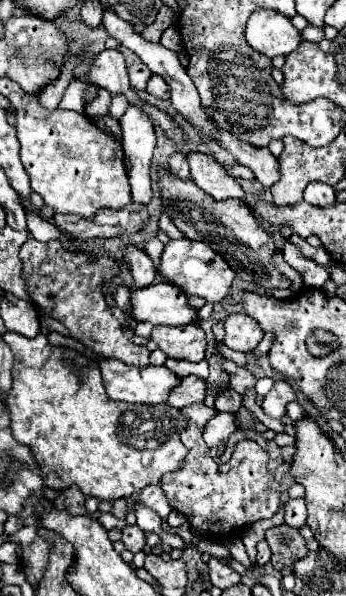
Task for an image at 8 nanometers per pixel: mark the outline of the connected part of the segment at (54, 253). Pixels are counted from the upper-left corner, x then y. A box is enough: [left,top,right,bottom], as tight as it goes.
[19,239,151,367]

